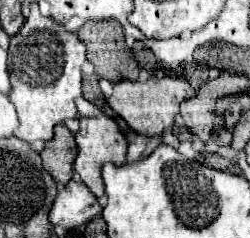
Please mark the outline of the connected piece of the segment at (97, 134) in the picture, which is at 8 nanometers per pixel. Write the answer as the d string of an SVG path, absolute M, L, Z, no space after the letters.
M100 115L100 117L94 117L94 119L88 119L88 117L80 119L80 131L76 133L76 145L78 145L78 157L74 161L74 171L78 173L80 181L100 199L104 195L102 165L106 161L112 161L114 165L124 165L128 143L126 143L124 135L120 133L118 125L110 117Z

